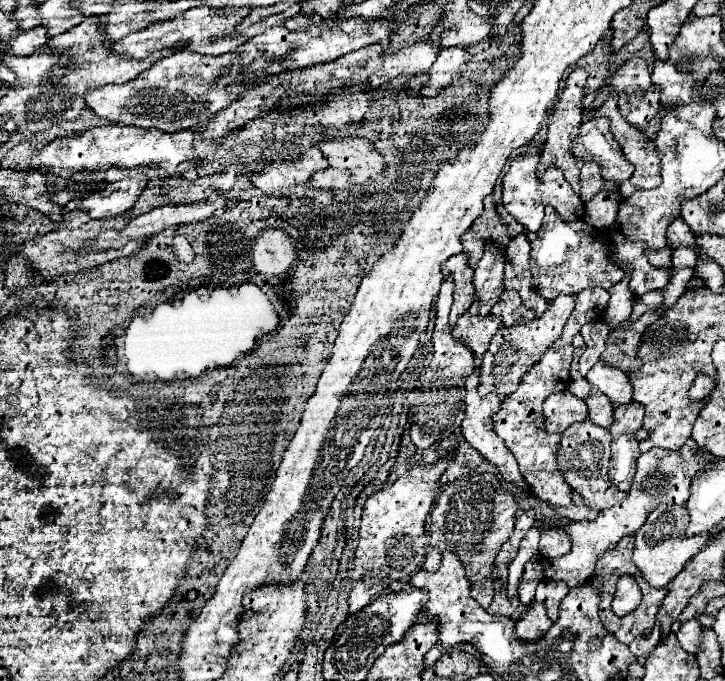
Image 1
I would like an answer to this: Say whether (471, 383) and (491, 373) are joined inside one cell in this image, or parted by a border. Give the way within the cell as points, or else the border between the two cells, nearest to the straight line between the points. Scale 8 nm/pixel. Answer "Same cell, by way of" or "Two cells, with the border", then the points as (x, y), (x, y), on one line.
Two cells, with the border (479, 366), (481, 372), (479, 393), (486, 395), (490, 392), (495, 392), (501, 399)

